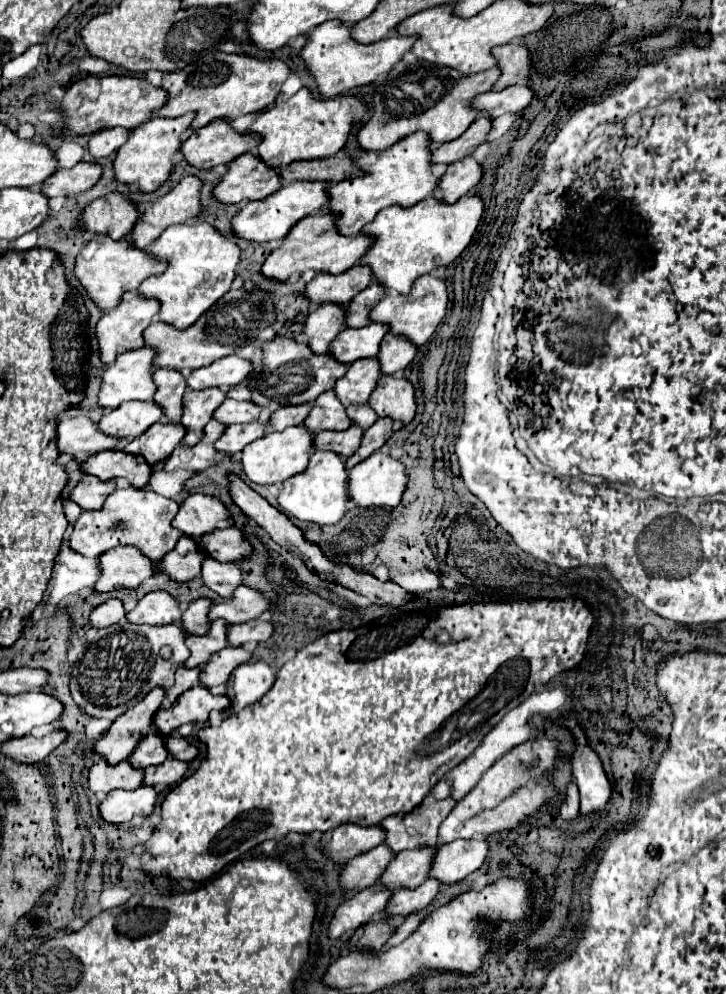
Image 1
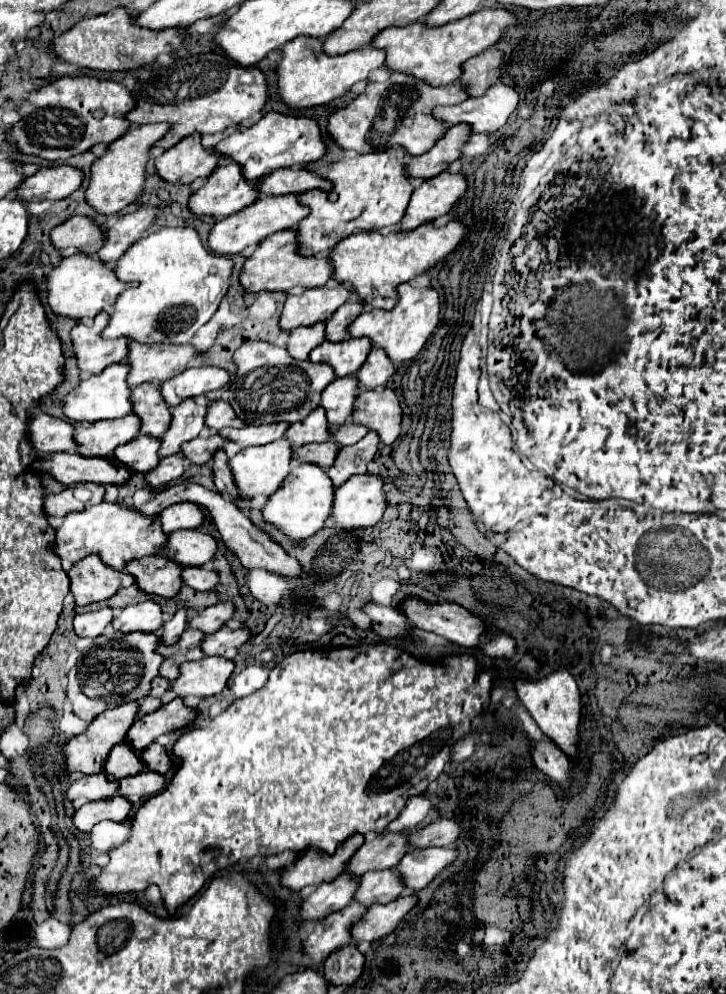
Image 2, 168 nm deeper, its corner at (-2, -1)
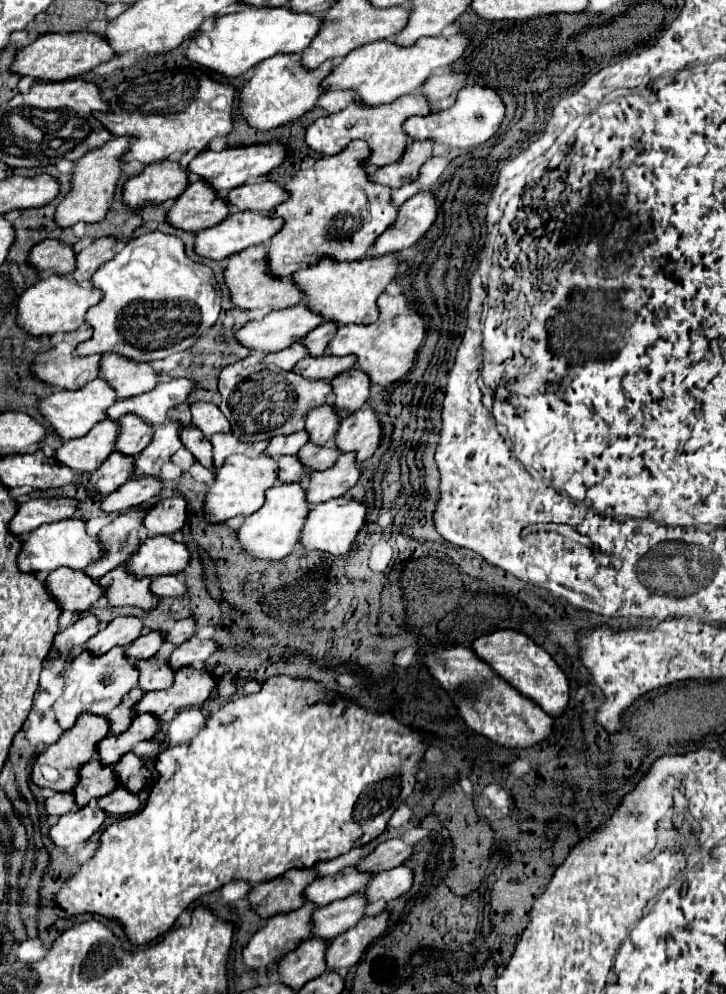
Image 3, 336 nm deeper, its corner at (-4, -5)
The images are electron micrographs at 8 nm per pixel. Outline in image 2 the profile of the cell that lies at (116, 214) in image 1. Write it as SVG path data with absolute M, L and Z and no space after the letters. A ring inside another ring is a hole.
M74 215L62 225L58 225L50 239L58 249L70 249L74 247L76 251L82 251L86 255L96 255L102 249L106 237L106 229L96 225L90 217L84 215Z

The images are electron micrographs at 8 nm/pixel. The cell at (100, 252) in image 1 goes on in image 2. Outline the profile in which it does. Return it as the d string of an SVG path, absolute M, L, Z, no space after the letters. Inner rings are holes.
M76 253L76 255L64 257L62 263L48 275L48 303L52 311L74 319L90 319L100 311L110 309L124 289L126 289L126 283L122 283L114 275L114 269L92 255Z

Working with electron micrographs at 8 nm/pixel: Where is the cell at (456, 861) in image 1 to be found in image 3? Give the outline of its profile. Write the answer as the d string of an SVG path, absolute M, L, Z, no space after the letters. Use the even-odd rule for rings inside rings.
M406 865L394 867L392 871L382 871L368 879L364 887L364 897L368 903L392 901L404 895L412 887L412 869Z

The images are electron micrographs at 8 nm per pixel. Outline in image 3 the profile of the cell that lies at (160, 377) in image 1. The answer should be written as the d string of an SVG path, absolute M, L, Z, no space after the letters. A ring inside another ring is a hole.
M124 415L120 421L120 431L116 435L114 451L120 451L122 455L138 455L150 441L150 425L146 425L142 419L136 415Z

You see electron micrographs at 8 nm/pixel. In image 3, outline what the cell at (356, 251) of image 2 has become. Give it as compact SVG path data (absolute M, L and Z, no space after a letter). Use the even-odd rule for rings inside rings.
M384 255L382 259L364 259L358 263L336 263L330 259L322 259L316 267L296 271L290 281L300 287L304 305L322 315L324 321L334 321L338 325L370 325L378 319L376 299L396 277L398 267L400 263L394 263L394 255Z

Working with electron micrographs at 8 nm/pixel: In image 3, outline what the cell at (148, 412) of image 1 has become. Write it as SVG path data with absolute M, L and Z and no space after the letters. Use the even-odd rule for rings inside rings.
M102 419L96 423L96 427L92 427L92 431L88 431L88 435L66 441L62 447L58 447L54 459L56 463L70 467L80 475L90 475L114 451L116 433L118 423Z

